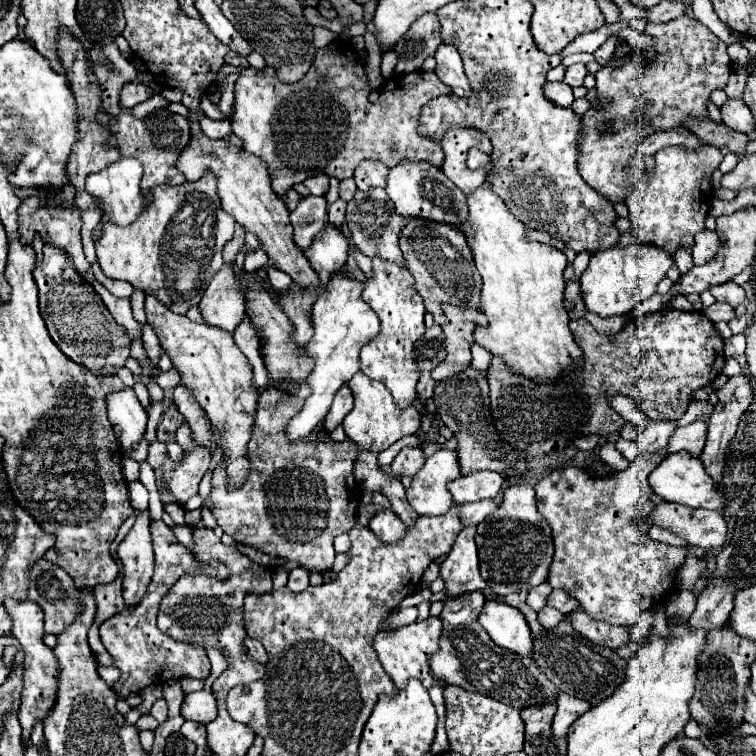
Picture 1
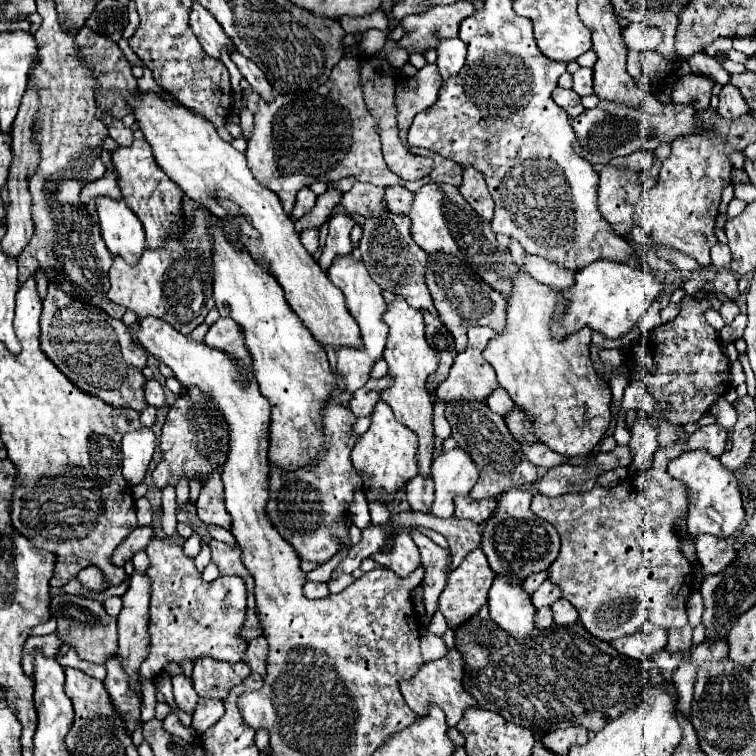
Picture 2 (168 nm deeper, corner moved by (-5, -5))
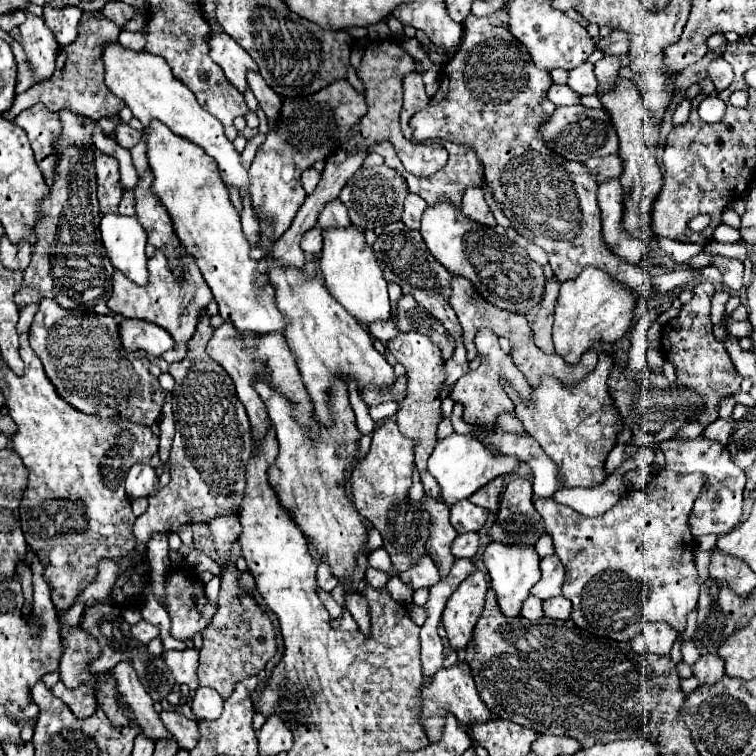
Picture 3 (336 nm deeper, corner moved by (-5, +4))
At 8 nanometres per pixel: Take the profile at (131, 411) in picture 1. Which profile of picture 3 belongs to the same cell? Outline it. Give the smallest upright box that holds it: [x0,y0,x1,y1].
[125,463,157,499]

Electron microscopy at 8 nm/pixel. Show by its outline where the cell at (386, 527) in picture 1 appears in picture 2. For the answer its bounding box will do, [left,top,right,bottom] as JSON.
[371,532,421,576]

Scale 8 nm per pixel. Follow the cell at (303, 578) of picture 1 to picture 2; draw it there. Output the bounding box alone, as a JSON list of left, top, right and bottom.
[303,582,329,598]

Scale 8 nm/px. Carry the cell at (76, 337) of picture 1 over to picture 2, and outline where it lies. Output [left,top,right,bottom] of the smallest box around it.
[41,280,147,412]

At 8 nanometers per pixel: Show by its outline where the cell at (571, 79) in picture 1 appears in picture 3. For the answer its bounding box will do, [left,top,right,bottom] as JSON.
[567,63,597,95]

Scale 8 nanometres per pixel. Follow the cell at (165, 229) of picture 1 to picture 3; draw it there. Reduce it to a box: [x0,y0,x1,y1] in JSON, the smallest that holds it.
[107,251,213,343]

